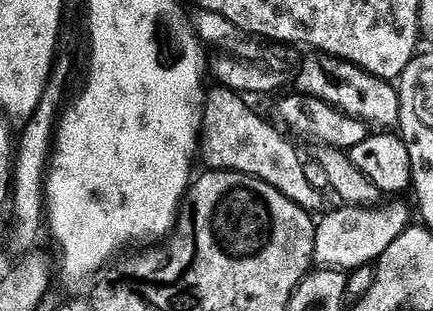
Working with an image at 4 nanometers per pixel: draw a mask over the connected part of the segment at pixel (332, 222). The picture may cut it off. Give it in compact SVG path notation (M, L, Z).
M401 199L394 201L397 201L394 205L385 205L382 209L377 209L378 207L340 207L341 209L335 210L334 213L327 214L316 226L314 262L321 267L334 267L342 271L352 271L361 266L372 266L384 255L387 247L391 247L391 243L395 243L395 239L399 239L399 235L410 228L408 207L401 202Z

